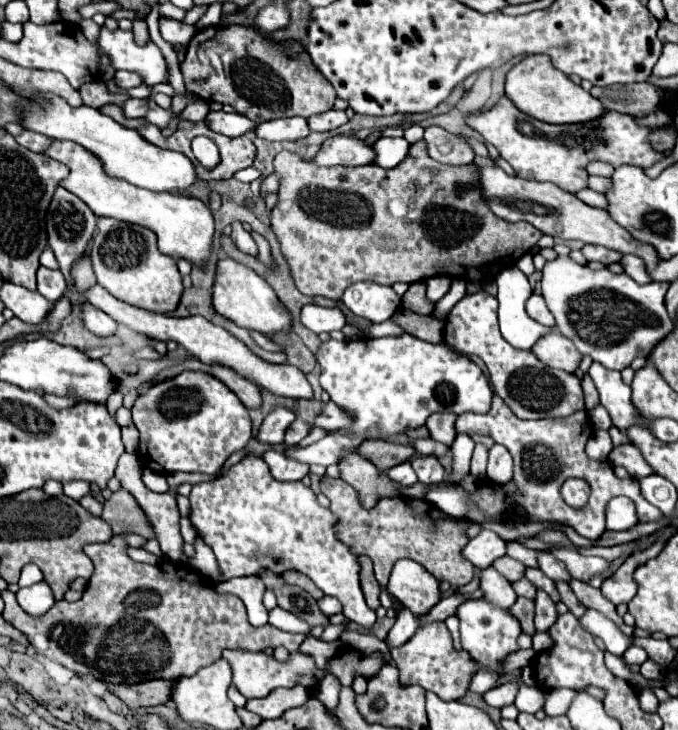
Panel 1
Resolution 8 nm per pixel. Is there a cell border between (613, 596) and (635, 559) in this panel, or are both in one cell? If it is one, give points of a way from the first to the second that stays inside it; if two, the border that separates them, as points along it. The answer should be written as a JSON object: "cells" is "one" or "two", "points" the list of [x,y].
{"cells":"one","points":[[622,578]]}

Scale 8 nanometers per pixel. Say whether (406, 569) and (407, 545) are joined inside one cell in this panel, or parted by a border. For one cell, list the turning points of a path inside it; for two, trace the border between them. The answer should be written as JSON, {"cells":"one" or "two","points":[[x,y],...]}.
{"cells":"two","points":[[385,589],[394,564],[401,559],[415,560],[418,564],[424,566],[428,572],[431,572],[439,583]]}

